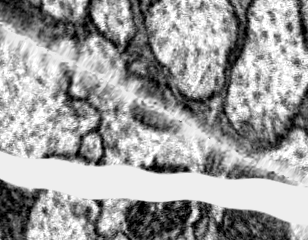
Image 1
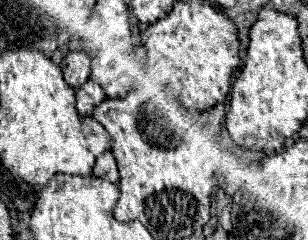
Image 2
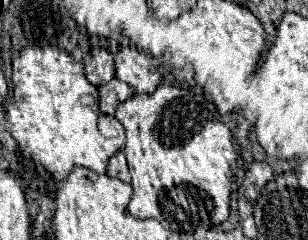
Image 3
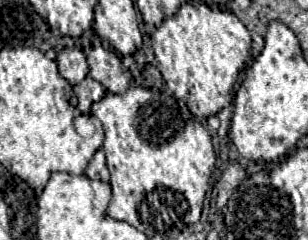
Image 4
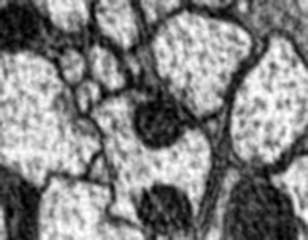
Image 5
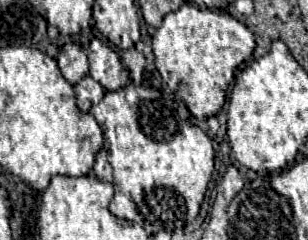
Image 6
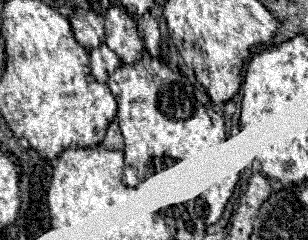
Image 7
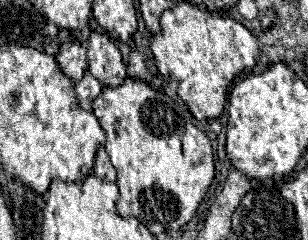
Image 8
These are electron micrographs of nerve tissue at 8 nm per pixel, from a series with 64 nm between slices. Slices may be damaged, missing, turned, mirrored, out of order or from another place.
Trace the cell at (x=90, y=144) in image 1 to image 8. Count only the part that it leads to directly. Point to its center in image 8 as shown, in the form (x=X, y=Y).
(x=104, y=168)

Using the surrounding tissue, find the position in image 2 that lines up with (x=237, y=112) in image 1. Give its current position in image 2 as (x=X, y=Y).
(x=240, y=123)

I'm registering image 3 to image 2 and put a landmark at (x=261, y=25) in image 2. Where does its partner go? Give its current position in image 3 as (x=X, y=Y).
(x=283, y=24)

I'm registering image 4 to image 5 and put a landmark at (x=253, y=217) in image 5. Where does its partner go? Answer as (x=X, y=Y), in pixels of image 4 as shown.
(x=254, y=218)

